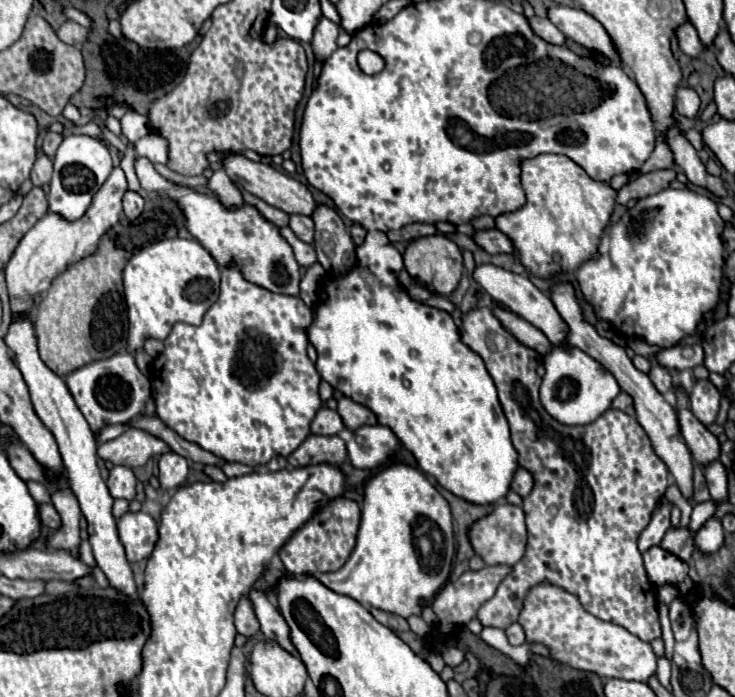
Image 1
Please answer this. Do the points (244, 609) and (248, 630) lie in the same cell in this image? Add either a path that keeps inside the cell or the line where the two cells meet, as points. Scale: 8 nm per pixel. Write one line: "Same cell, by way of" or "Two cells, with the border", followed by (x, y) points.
Same cell, by way of (251, 630)

